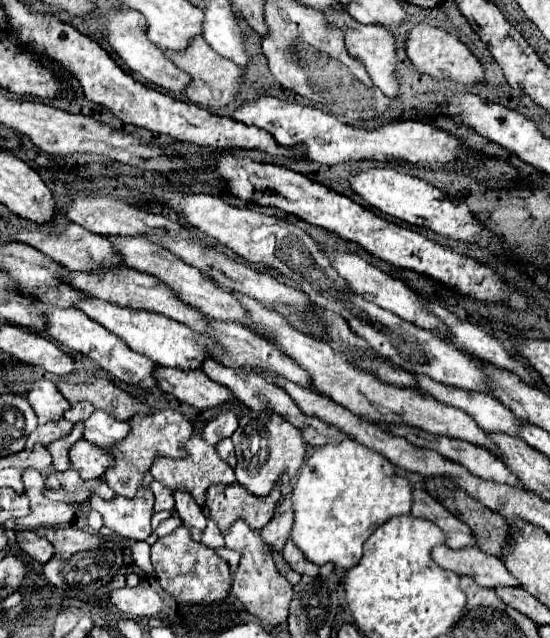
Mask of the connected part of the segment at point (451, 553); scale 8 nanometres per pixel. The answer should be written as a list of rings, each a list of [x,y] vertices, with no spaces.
[[[437,545],[431,549],[433,561],[441,569],[449,569],[457,575],[473,577],[481,587],[495,587],[495,585],[511,585],[517,587],[519,581],[505,569],[499,557],[481,553],[477,547],[471,549],[449,549],[447,545]]]

